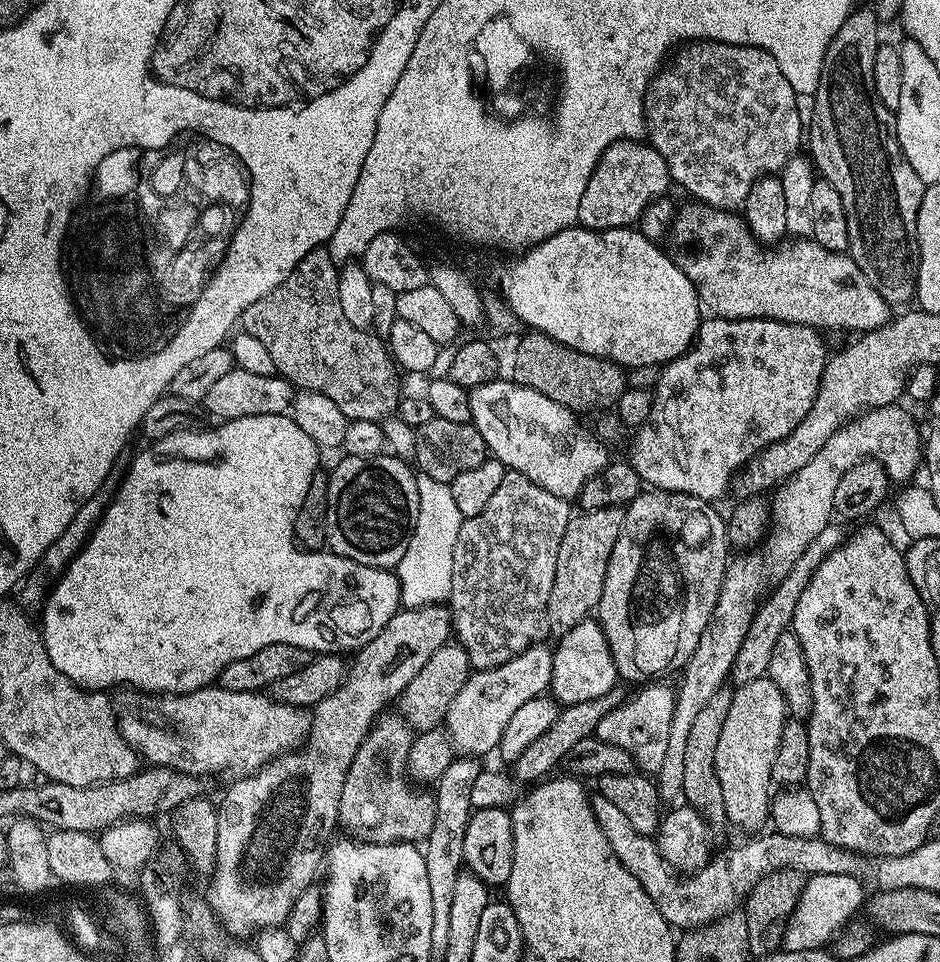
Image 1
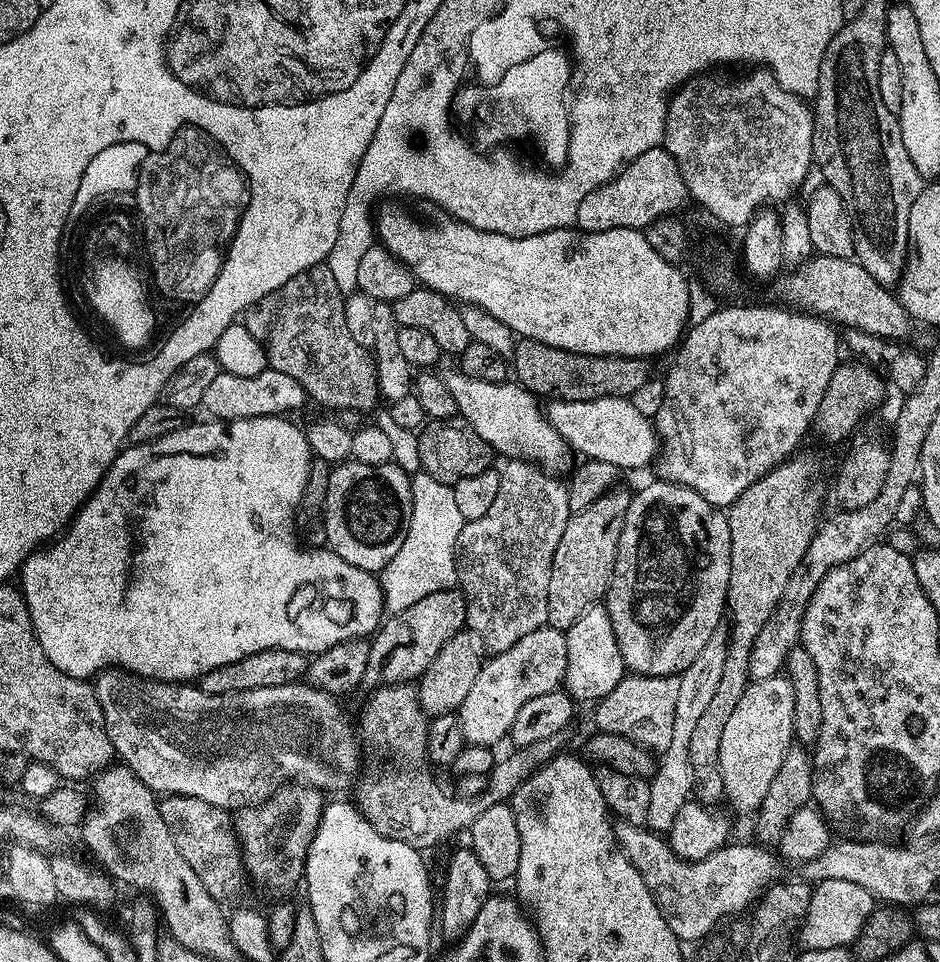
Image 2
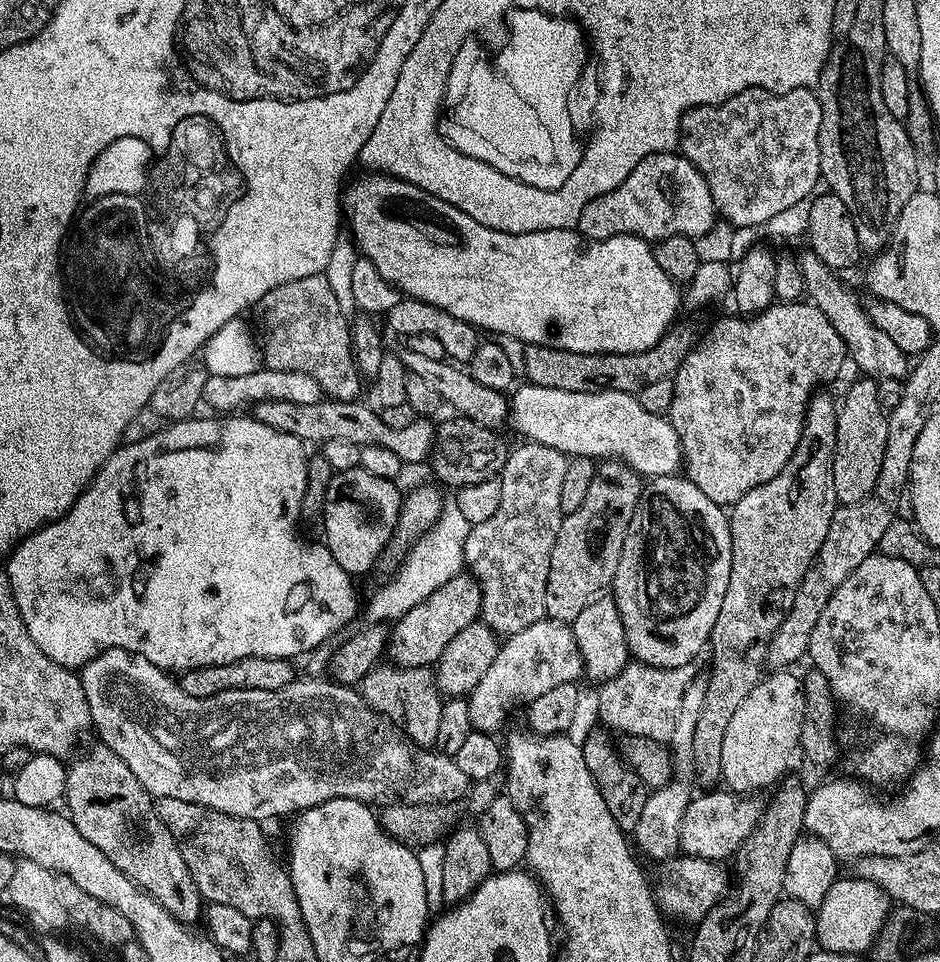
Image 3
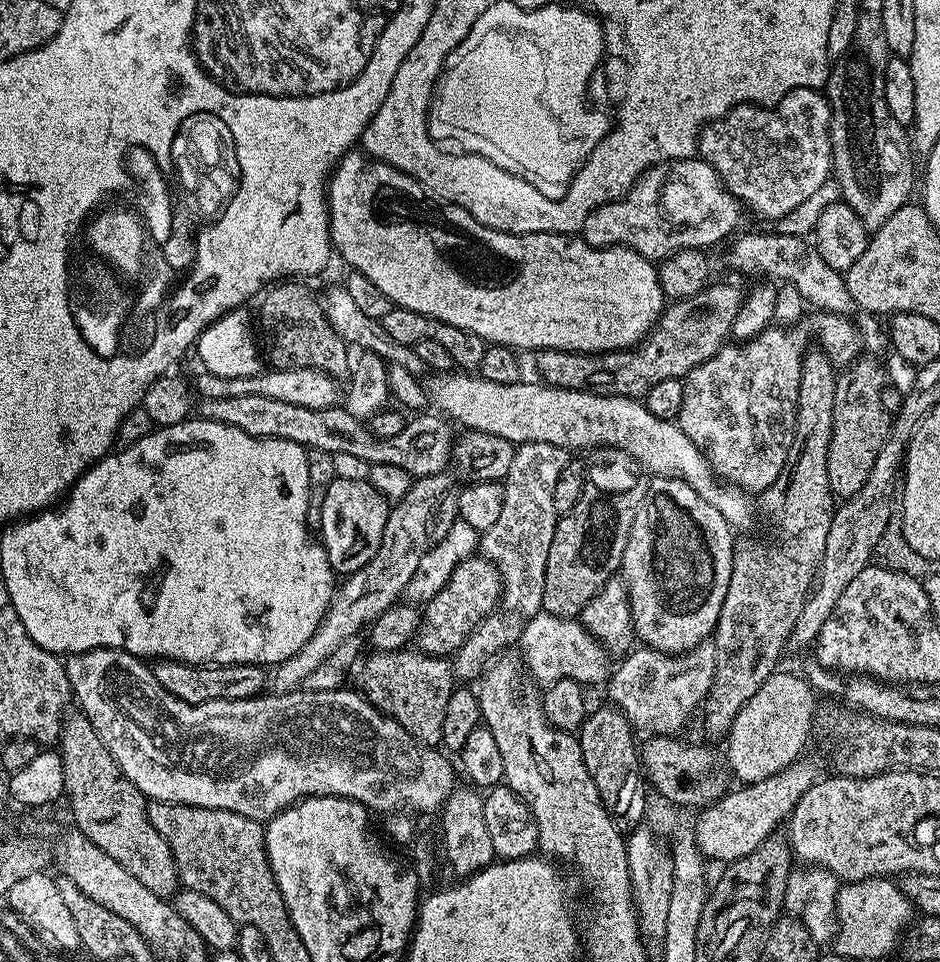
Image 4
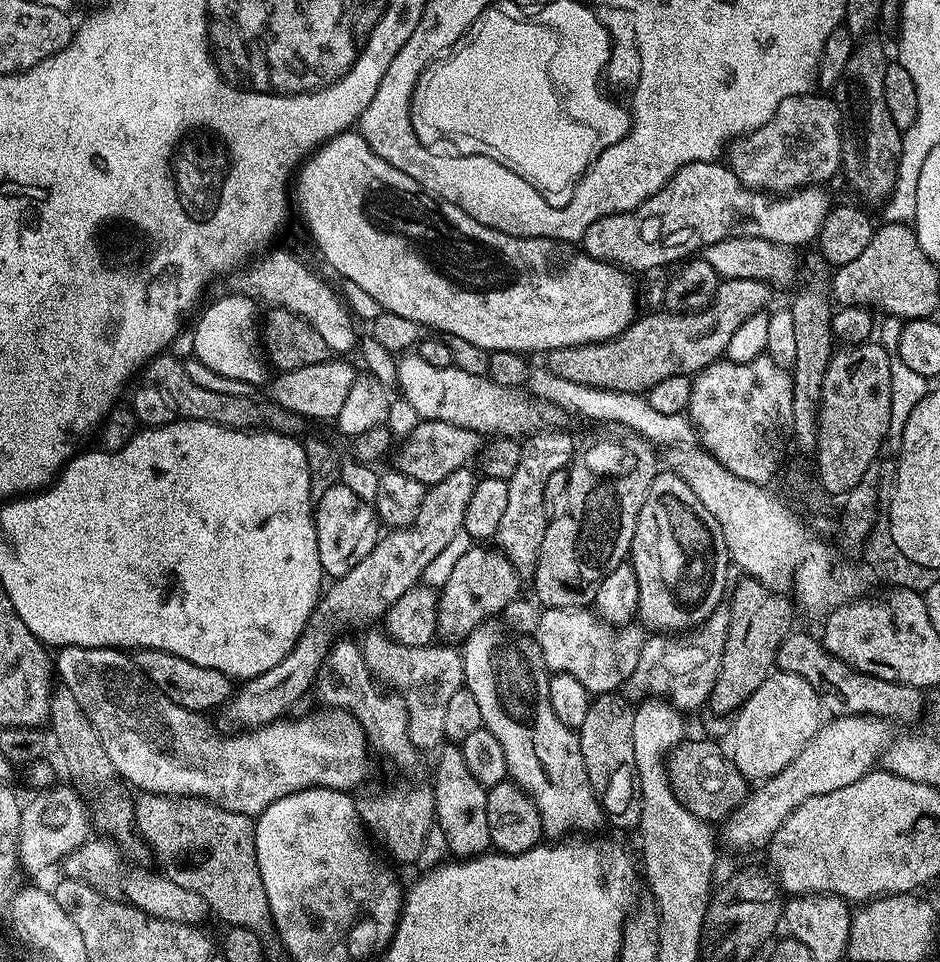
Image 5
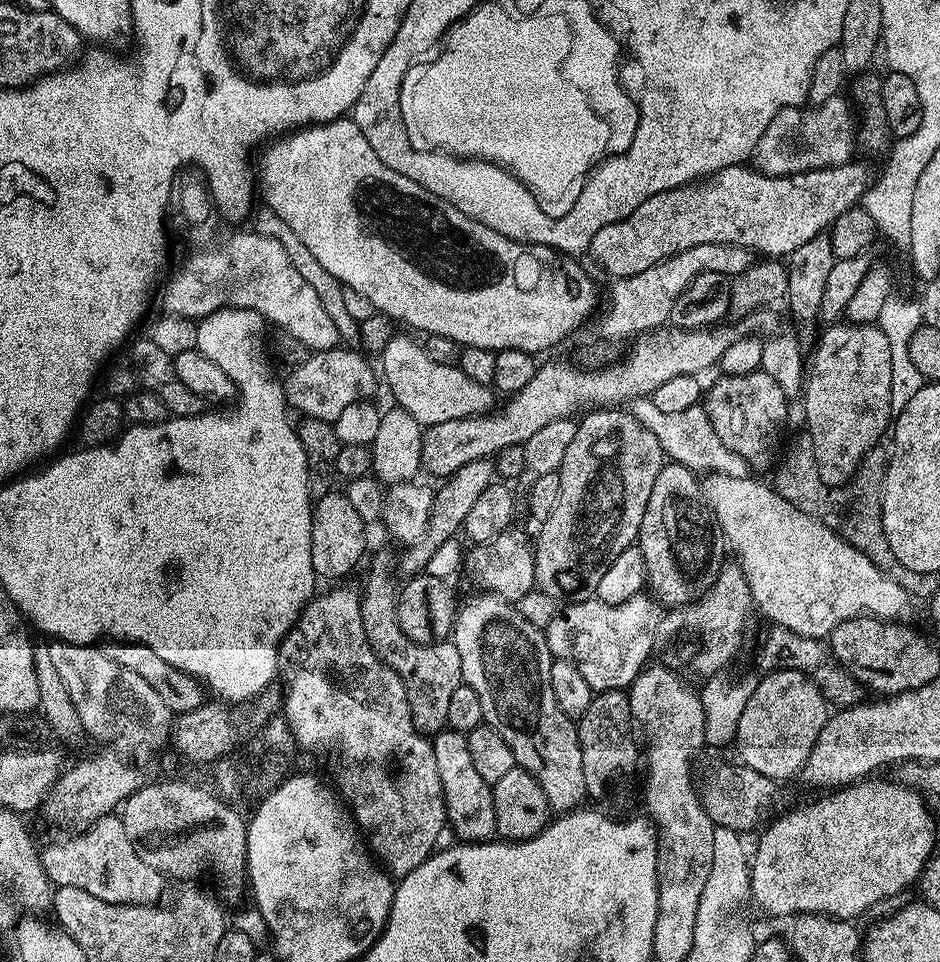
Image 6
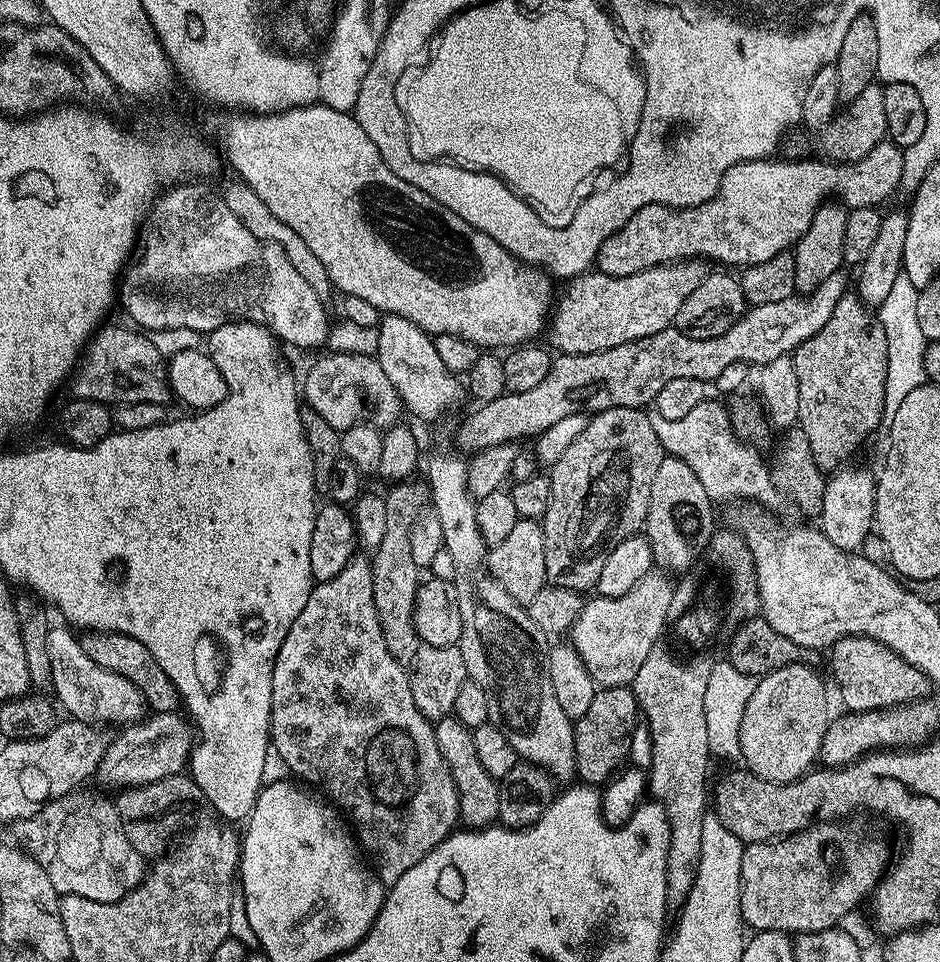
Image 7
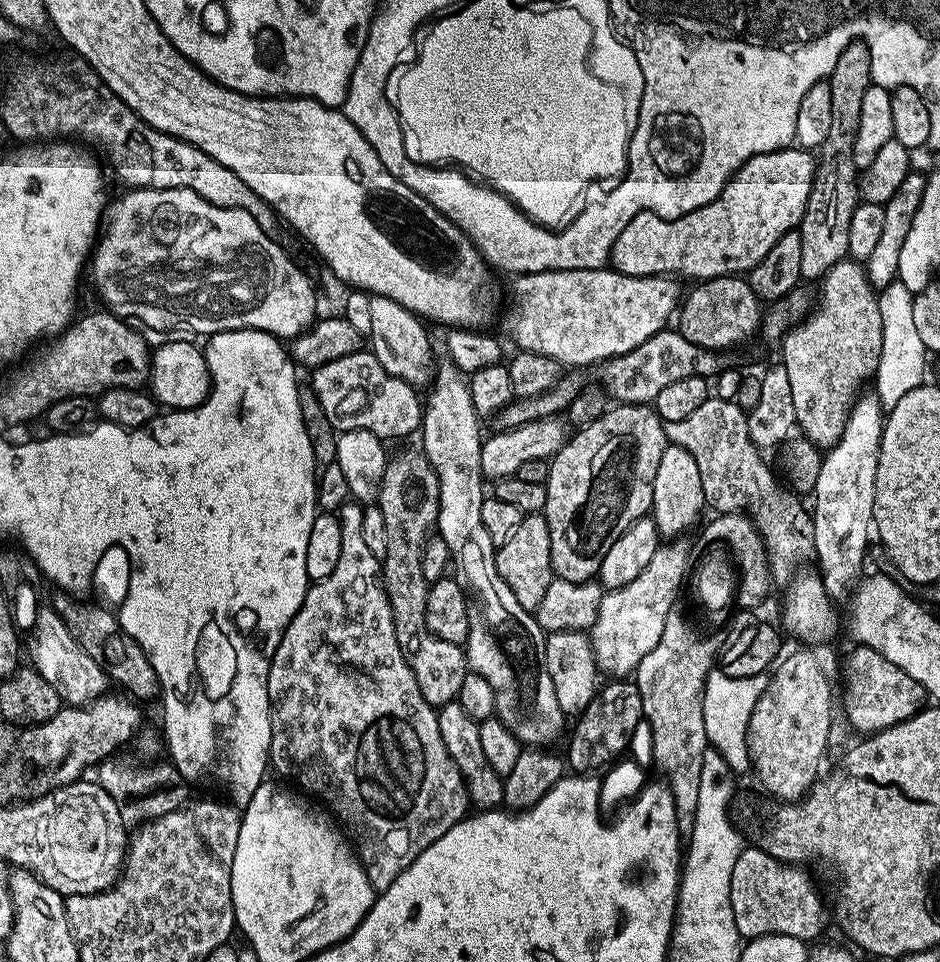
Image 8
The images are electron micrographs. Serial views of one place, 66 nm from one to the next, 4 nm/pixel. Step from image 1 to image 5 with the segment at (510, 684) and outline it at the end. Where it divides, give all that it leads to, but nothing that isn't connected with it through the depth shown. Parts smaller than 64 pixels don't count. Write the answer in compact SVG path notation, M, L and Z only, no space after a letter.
M544 608L534 638L539 642L549 673L569 672L590 694L614 692L627 685L642 654L646 632L639 623L605 624L588 608Z

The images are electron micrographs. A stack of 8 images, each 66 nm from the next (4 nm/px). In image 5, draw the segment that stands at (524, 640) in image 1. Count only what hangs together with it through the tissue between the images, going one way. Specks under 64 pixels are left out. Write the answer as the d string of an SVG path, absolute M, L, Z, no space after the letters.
M541 430L532 433L521 443L522 458L518 462L518 470L508 482L508 498L502 522L494 537L494 544L507 556L521 577L528 578L535 573L538 554L542 550L542 538L546 538L549 514L543 505L546 481L550 474L567 469L572 463L574 447L572 436L560 430Z

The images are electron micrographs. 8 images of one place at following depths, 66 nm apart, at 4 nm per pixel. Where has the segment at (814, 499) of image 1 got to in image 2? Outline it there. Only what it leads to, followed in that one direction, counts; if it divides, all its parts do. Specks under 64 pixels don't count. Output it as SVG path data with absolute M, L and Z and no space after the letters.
M721 626L710 634L706 646L690 666L686 666L684 672L679 673L678 682L678 703L674 709L674 730L670 737L670 746L659 753L656 773L648 780L650 786L650 811L646 814L648 819L647 827L655 833L666 834L670 826L674 826L674 817L678 810L686 806L688 801L693 799L692 787L694 786L694 769L690 767L690 741L701 715L706 711L708 703L722 678L722 669L726 662L726 650L728 649L729 629Z

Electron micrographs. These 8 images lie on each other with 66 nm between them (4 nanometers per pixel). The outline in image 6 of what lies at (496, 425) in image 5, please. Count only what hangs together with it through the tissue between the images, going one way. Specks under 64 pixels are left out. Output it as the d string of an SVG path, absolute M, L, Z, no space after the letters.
M394 334L390 338L390 342L386 342L386 346L384 347L384 351L382 353L382 359L384 359L384 376L382 372L382 380L388 383L388 388L392 391L392 396L397 405L399 407L404 408L410 414L414 416L418 420L418 422L423 426L434 425L436 423L444 423L448 419L468 419L471 416L482 416L491 411L493 411L494 403L492 404L492 396L494 397L494 392L489 385L479 384L478 382L474 382L474 378L466 378L466 374L464 373L463 368L459 366L441 366L439 362L434 362L433 359L426 354L426 350L424 349L423 343L419 339L411 340L408 336L400 336L400 334Z

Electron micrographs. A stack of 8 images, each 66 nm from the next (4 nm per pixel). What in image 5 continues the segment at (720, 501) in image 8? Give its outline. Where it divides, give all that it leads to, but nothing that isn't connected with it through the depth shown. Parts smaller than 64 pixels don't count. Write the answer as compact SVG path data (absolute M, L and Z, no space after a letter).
M544 366L529 367L526 388L531 395L555 405L565 413L574 412L588 420L597 420L598 423L604 424L600 426L619 426L634 430L639 436L645 436L653 446L688 446L697 439L696 430L685 413L658 414L658 410L650 406L647 395L638 392L615 392L566 382L566 378L558 378L558 374L549 372Z

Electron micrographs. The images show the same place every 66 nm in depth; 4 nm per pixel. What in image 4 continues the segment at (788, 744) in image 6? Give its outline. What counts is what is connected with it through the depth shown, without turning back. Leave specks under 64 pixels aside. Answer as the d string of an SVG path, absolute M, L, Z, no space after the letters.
M783 670L773 672L762 686L758 686L758 694L738 710L738 718L734 718L732 728L726 734L726 764L731 775L735 779L737 776L737 781L757 784L762 778L770 778L770 774L778 774L778 770L795 764L801 759L803 752L800 751L808 744L808 736L810 740L813 735L817 707L817 693L812 691L803 675L796 673L795 676Z

